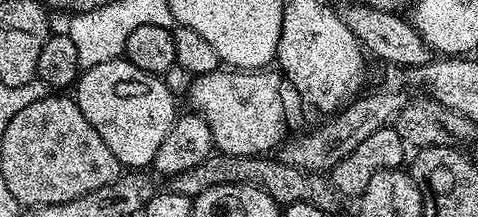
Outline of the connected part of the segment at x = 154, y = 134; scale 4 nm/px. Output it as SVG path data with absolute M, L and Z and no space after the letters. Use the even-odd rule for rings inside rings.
M126 57L110 59L101 65L86 68L73 88L73 98L81 113L85 113L85 121L99 130L101 141L109 145L109 153L117 157L120 168L123 169L150 168L155 162L157 149L161 149L161 141L165 141L165 133L169 133L177 118L177 96L169 91L164 80L158 75L137 69L137 65L130 63Z

